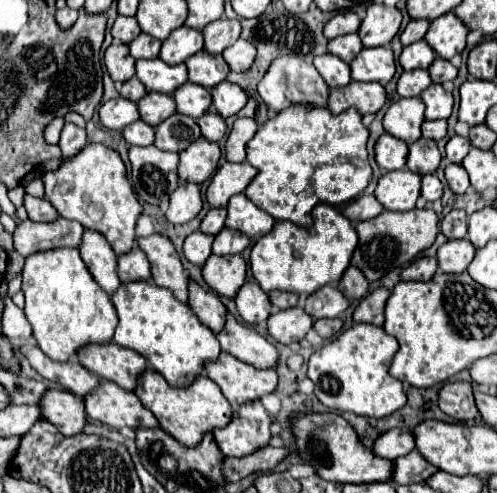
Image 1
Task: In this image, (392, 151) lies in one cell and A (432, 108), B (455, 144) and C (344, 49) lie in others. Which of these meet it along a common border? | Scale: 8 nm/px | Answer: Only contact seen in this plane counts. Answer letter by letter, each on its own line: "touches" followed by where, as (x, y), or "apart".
A: apart
B: apart
C: apart

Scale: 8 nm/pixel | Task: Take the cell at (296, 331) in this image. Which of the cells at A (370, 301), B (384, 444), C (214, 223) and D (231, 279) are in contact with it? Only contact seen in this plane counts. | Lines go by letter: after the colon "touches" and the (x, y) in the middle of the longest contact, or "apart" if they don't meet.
A: apart
B: apart
C: apart
D: apart

